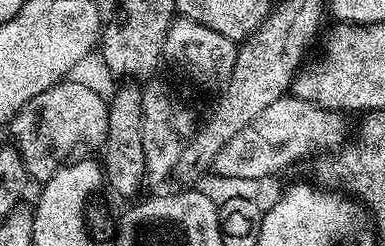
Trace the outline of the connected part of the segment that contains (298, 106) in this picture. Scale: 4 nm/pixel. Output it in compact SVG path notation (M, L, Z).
M287 94L265 107L244 130L229 139L216 154L213 171L218 171L226 180L266 180L296 160L304 159L309 152L326 154L341 149L348 140L345 119L347 117L341 111L318 108L296 95Z

